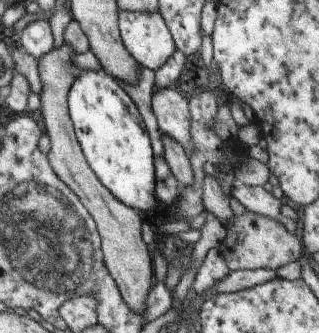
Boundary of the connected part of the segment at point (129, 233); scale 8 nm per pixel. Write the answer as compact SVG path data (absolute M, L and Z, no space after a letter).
M63 42L60 47L52 49L36 59L38 64L38 80L41 91L39 94L40 114L44 122L44 130L50 141L47 153L48 162L54 174L78 197L82 206L95 222L96 232L99 234L101 256L106 270L116 283L124 304L136 312L146 312L146 294L154 283L152 276L153 265L150 263L148 248L140 236L141 219L136 210L118 202L113 194L96 178L93 170L88 166L80 145L76 140L70 117L68 116L67 98L68 90L78 76L78 68L70 64L74 58L72 47Z

